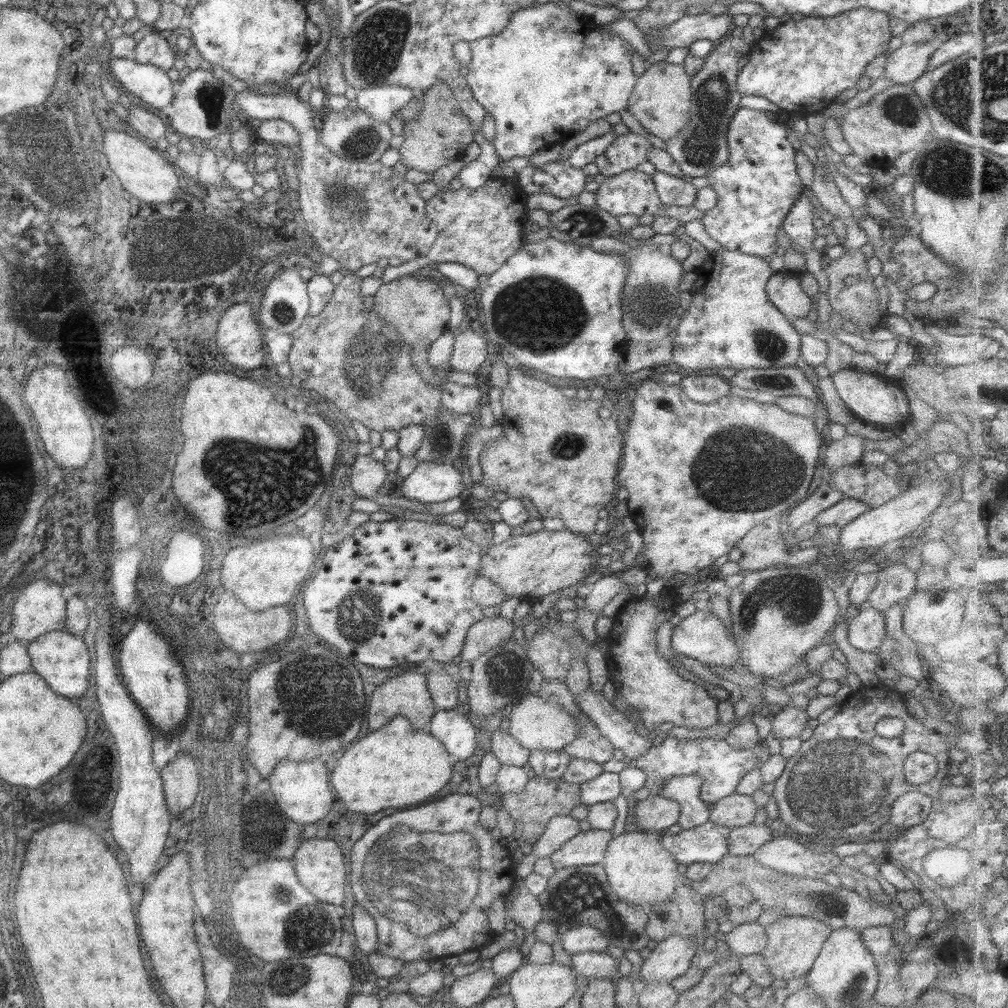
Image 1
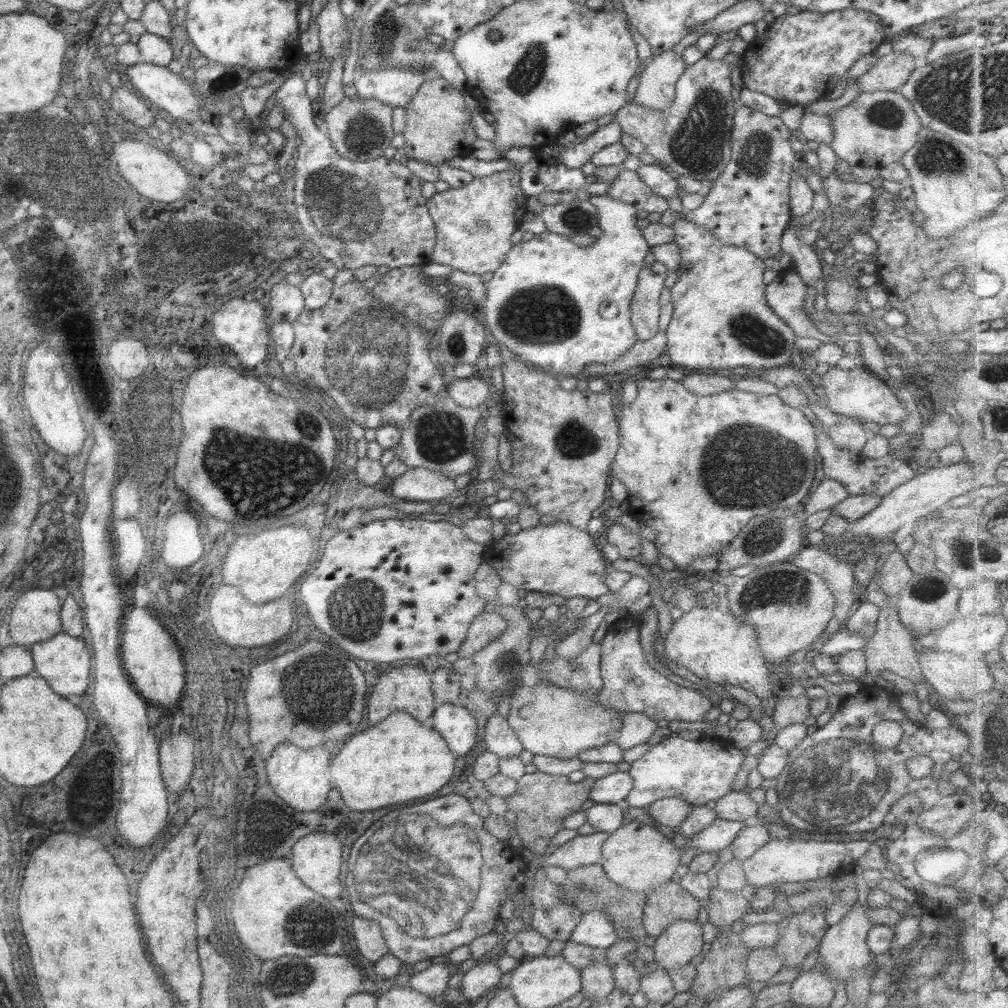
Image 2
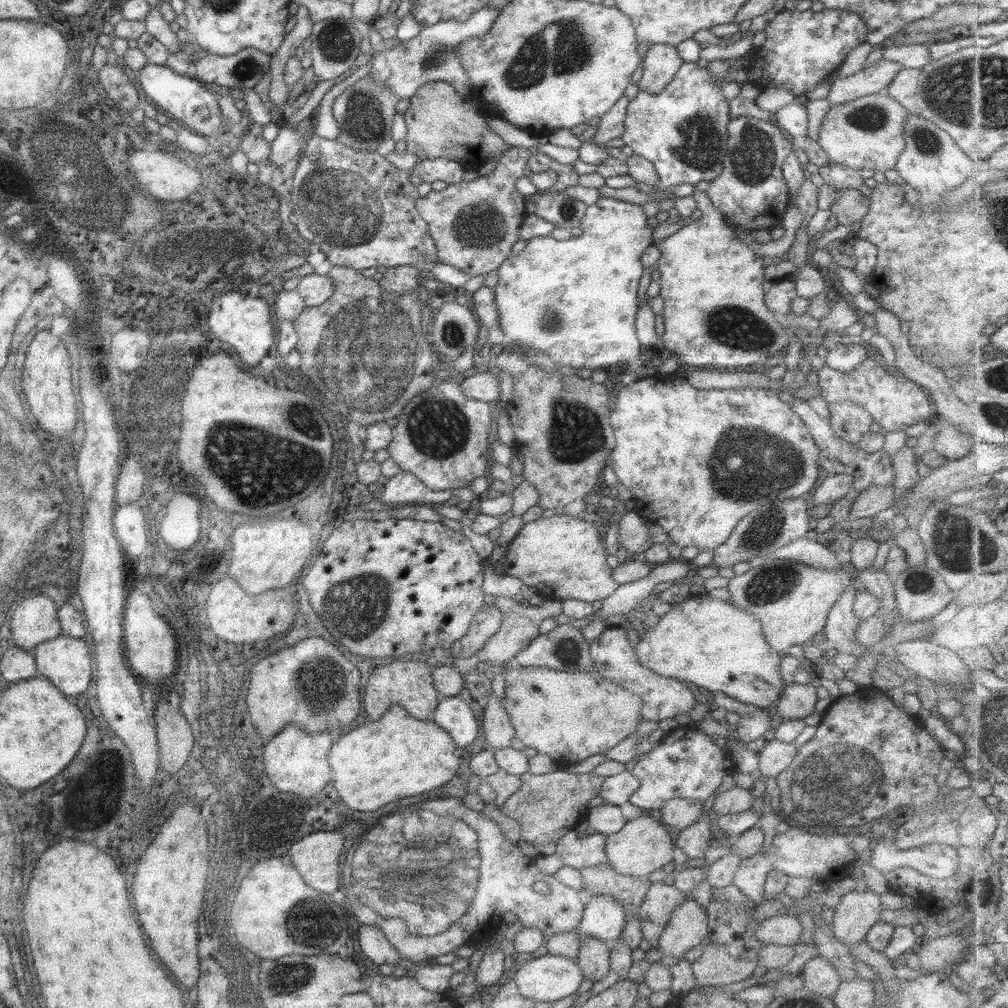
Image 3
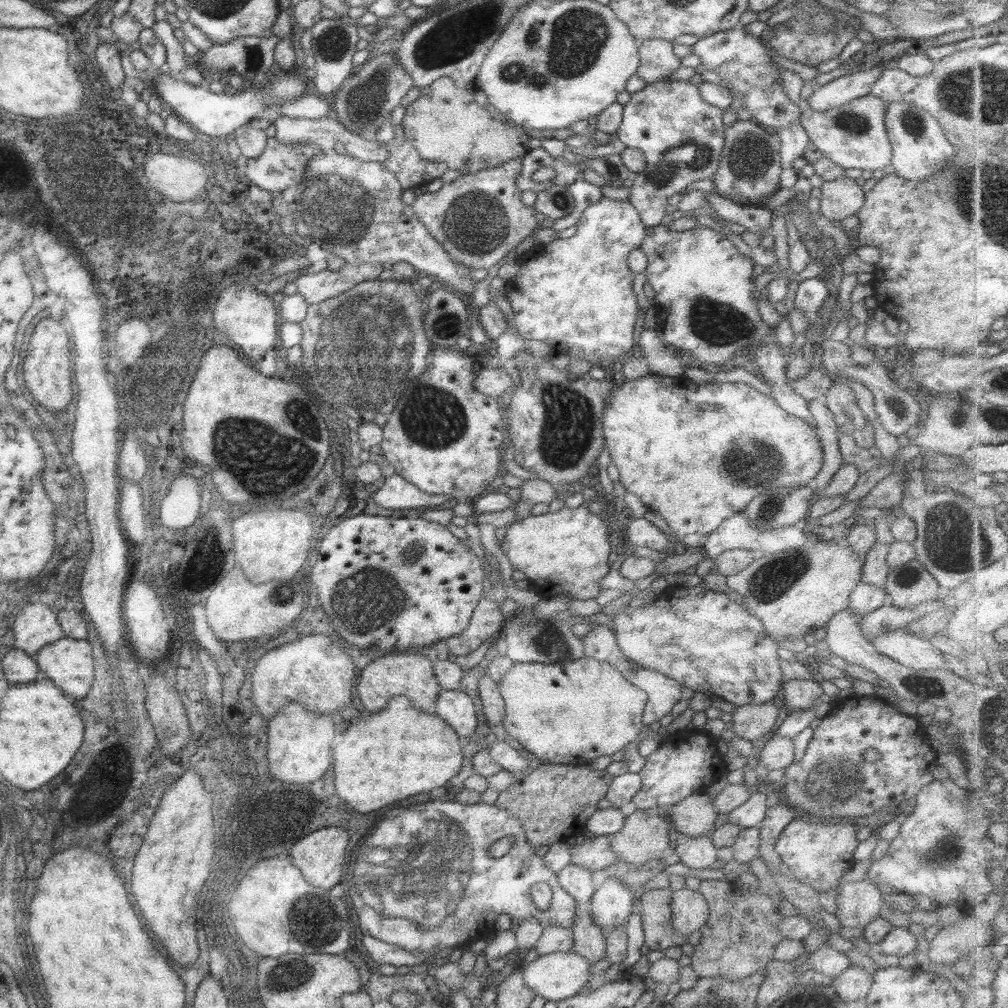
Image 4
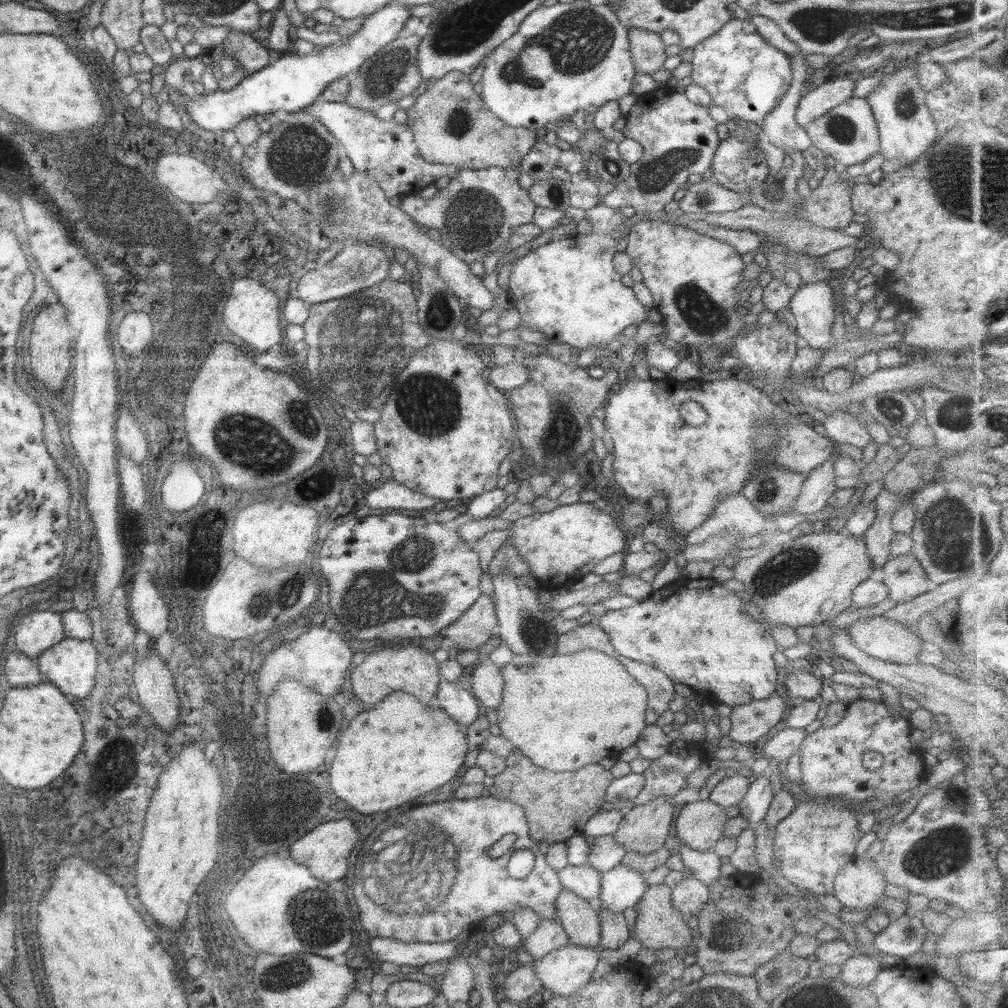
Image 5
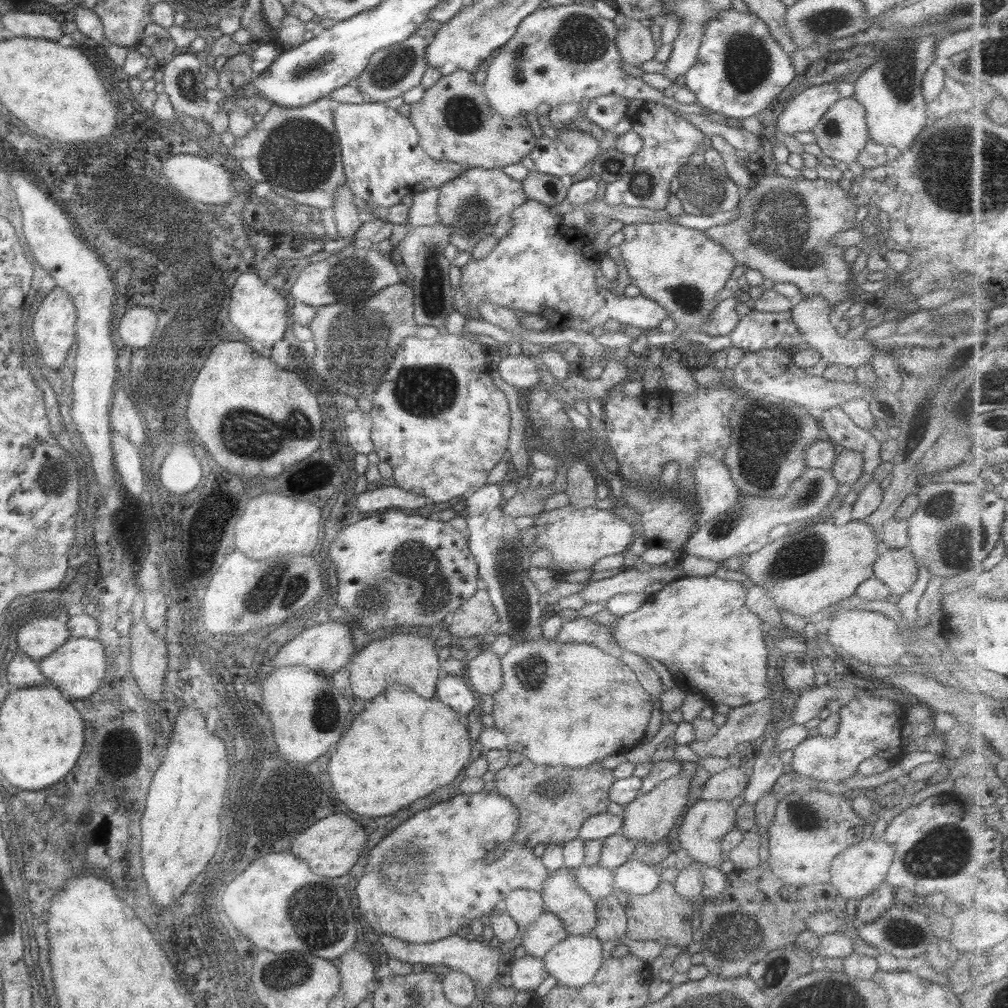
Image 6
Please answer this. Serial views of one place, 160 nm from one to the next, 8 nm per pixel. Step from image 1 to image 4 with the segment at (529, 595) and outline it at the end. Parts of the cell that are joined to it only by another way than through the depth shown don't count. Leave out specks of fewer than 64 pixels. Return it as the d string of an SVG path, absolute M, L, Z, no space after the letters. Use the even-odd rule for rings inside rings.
M563 507L555 512L527 515L506 526L500 549L511 569L524 574L529 588L541 599L547 594L568 594L574 600L594 599L600 591L598 582L608 573L611 548L607 541L607 521L589 513L587 507Z

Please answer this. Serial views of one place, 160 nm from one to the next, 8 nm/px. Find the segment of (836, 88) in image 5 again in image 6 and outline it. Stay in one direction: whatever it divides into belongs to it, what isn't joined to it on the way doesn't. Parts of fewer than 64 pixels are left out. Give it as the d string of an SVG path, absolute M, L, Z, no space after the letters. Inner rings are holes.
M830 82L802 90L779 111L773 133L792 135L796 132L809 132L829 105L839 99L836 85Z

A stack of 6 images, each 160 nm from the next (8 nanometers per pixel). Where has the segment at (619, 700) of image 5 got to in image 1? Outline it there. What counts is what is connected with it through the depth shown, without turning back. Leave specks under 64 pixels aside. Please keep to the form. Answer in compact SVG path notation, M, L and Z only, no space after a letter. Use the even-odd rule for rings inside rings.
M536 693L521 698L508 714L508 733L523 748L530 751L558 751L576 737L575 719L561 709L556 700L543 700Z

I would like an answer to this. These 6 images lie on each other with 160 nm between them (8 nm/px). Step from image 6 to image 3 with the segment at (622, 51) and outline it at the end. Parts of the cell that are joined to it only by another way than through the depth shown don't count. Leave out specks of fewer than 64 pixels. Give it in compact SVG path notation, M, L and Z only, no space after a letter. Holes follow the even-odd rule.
M665 44L646 46L644 55L640 65L642 74L635 85L647 94L657 94L673 79L682 61L675 47Z

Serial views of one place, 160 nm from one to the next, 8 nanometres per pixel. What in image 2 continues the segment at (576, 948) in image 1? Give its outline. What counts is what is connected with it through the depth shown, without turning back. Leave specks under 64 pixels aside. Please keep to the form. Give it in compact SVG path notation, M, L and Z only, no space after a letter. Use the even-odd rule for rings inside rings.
M589 911L582 914L579 923L570 932L569 939L573 944L603 951L616 939L616 932L603 913Z

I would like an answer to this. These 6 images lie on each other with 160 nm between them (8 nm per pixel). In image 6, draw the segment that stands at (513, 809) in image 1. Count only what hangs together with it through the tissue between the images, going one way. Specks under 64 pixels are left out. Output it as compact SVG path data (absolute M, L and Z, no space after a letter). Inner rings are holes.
M509 752L507 764L494 774L492 790L505 797L518 810L518 829L510 842L521 843L531 849L536 844L562 845L573 840L582 821L594 814L606 812L605 806L609 803L608 788L613 781L611 769L603 768L599 762L577 769L543 766L529 762L522 754Z

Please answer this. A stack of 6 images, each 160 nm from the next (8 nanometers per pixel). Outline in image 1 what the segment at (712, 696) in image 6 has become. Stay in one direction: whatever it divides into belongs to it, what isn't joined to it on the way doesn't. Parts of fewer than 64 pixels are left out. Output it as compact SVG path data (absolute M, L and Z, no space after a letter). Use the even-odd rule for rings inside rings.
M694 611L693 614L681 619L673 626L670 648L676 654L683 654L687 658L698 660L703 666L714 664L732 668L738 658L738 644L728 635L723 623L709 611Z

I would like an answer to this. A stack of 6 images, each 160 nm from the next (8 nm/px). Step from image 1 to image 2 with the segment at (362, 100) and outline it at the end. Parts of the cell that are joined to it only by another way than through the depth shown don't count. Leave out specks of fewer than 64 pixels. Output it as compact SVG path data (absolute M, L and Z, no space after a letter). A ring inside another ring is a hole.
M383 67L354 77L356 96L362 100L376 100L395 108L404 107L418 86L429 77L428 71L411 71L397 67Z

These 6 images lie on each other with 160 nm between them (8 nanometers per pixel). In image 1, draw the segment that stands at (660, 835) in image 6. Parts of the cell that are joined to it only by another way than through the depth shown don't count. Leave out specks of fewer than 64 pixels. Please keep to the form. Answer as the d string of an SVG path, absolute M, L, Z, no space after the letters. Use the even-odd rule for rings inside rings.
M640 830L625 831L610 839L599 862L611 893L623 903L639 906L645 915L649 914L651 906L667 903L682 880L677 863L660 845L659 836Z

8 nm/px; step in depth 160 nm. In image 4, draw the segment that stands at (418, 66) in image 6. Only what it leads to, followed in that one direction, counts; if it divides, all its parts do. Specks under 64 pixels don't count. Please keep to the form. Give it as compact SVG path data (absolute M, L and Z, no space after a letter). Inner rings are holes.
M394 50L385 54L368 58L347 77L330 98L330 108L337 122L340 122L349 132L365 140L374 140L375 132L405 92L412 87L409 76L396 61Z

